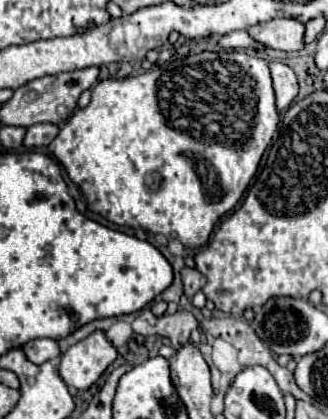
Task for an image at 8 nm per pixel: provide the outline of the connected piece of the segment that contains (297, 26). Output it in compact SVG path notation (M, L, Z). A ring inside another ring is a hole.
M271 19L249 29L251 37L271 49L299 51L305 47L305 23L297 19Z

